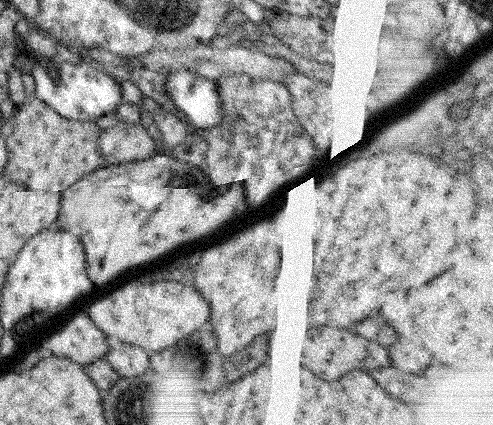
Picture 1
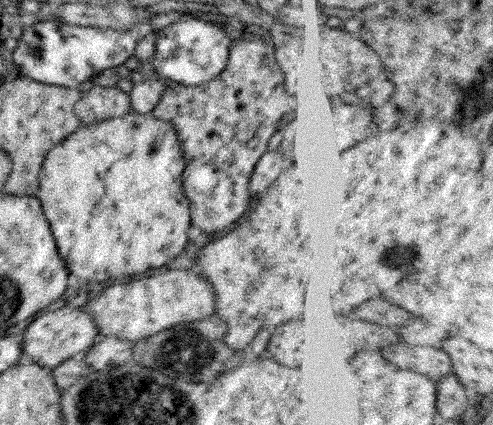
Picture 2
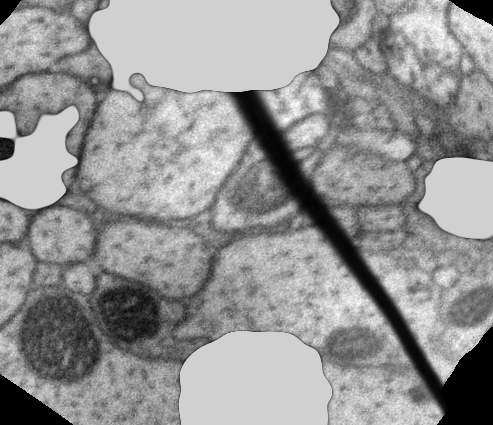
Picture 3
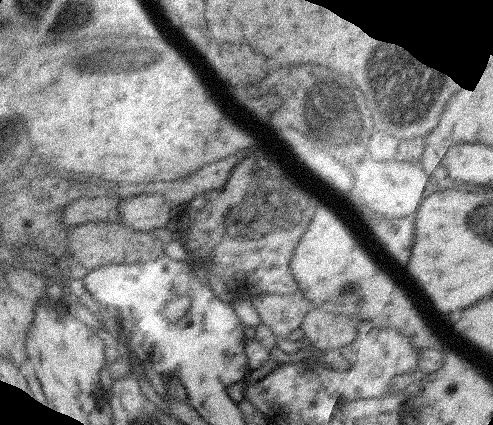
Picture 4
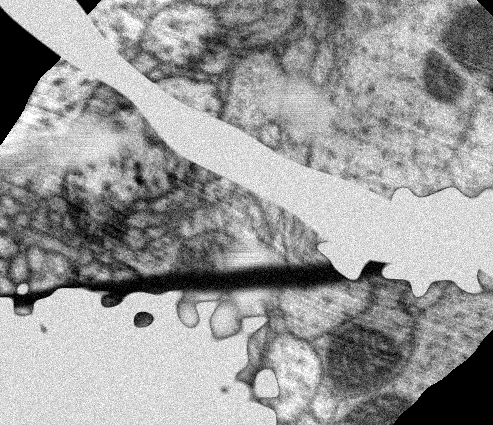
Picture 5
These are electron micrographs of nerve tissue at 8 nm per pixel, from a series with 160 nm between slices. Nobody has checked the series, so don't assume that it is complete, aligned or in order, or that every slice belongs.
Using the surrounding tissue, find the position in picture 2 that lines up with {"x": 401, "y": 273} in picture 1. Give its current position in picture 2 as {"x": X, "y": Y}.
{"x": 381, "y": 252}

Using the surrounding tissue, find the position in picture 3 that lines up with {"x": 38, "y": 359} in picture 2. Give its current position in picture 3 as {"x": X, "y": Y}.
{"x": 25, "y": 239}

